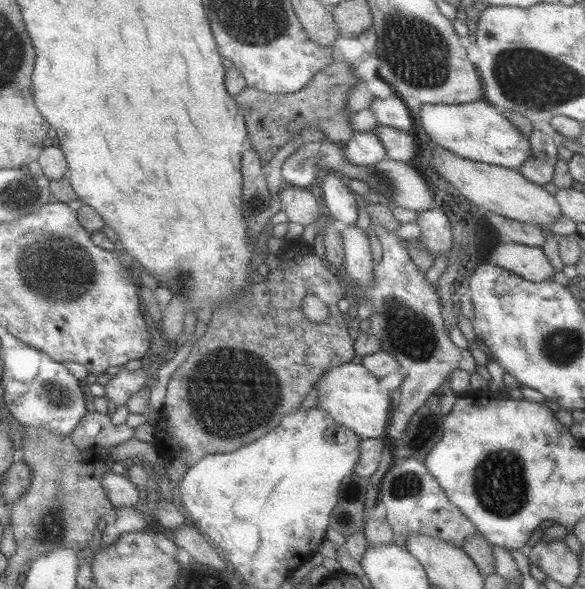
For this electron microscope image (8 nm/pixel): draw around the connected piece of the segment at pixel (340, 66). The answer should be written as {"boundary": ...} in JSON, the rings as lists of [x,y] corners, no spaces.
{"boundary":[[[334,46],[333,64],[325,67],[313,77],[306,88],[291,94],[269,94],[254,88],[246,88],[242,93],[235,95],[239,109],[247,122],[251,133],[249,148],[255,150],[263,158],[263,167],[269,171],[269,161],[279,149],[293,140],[293,136],[300,136],[307,127],[318,127],[325,137],[333,143],[346,143],[355,135],[349,119],[353,117],[346,111],[347,97],[359,82],[351,66],[343,62],[343,55]]]}

